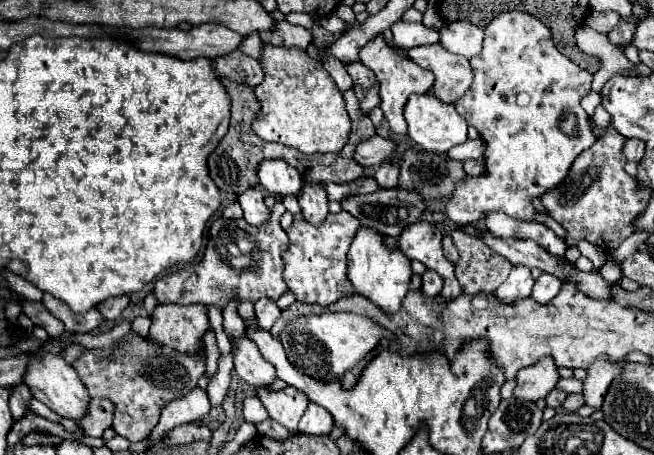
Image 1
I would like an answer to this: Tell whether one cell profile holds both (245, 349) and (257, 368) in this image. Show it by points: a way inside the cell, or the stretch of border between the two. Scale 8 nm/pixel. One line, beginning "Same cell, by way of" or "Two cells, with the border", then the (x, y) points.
Same cell, by way of (253, 357)

